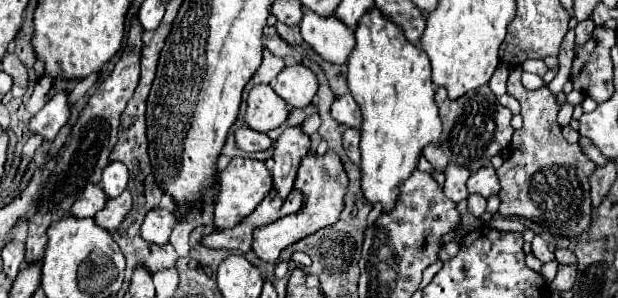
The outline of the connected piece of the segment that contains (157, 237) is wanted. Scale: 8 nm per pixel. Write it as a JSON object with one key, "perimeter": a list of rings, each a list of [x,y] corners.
{"perimeter":[[[152,209],[140,229],[140,235],[144,241],[154,245],[166,245],[168,237],[176,225],[176,215],[168,209]]]}

